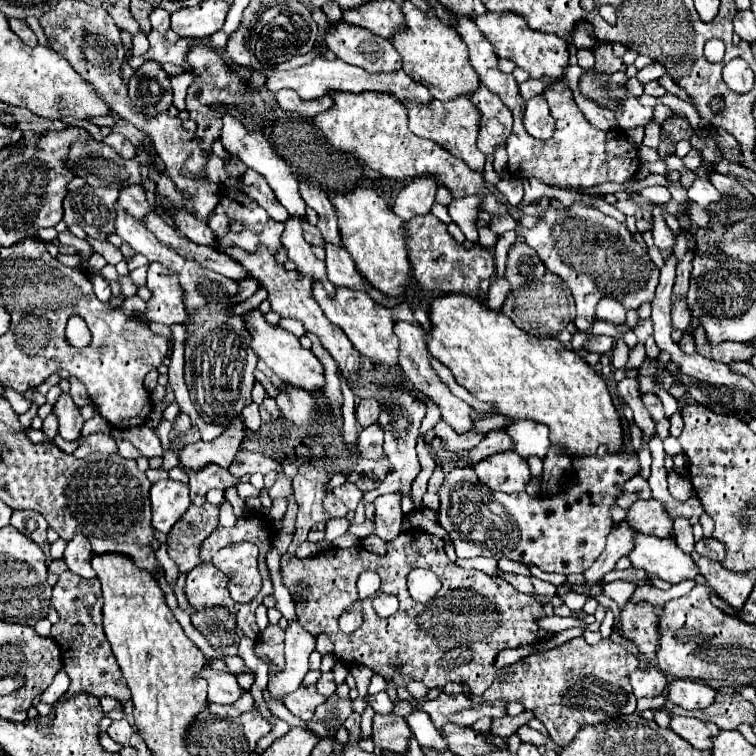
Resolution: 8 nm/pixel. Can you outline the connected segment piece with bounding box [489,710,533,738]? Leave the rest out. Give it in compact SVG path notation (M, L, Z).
M521 712L519 716L511 718L511 716L503 716L503 718L493 718L493 724L491 724L491 734L493 736L499 736L499 738L509 738L511 734L515 734L515 730L519 730L523 724L527 724L529 720L533 718L531 712Z

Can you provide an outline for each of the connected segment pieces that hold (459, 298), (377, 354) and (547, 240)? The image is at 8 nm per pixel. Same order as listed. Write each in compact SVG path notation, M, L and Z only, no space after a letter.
M463 294L435 298L429 308L433 324L431 336L427 338L429 352L443 362L453 372L457 384L465 386L477 400L493 404L497 414L511 420L529 418L543 422L551 430L551 444L559 446L569 456L593 456L599 446L605 446L611 454L625 450L623 424L617 416L607 384L577 352L565 348L559 340L537 338L523 332L505 314L493 312L479 300Z
M313 284L313 296L315 300L319 302L319 306L323 308L325 316L337 324L345 334L347 338L353 342L353 346L365 354L367 358L371 358L373 362L379 362L379 364L385 364L385 366L397 366L399 364L399 340L393 332L393 326L397 320L405 320L409 324L415 324L415 326L421 326L415 316L413 316L413 310L407 306L407 304L397 304L393 308L389 306L383 306L379 302L375 302L369 294L365 292L357 292L357 290L349 290L349 288L337 288L337 294L335 298L329 298L323 290L321 284Z
M573 204L567 212L549 208L535 228L523 228L521 234L539 254L545 268L569 284L577 306L577 330L587 332L593 326L597 302L605 296L621 302L625 310L637 310L645 300L653 300L659 270L627 226L605 216L597 208L585 208L581 204Z

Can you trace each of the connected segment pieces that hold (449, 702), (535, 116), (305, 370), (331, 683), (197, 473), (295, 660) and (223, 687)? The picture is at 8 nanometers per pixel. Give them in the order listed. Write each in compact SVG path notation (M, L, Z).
M439 694L435 700L421 704L421 710L425 710L431 716L437 730L441 730L445 724L449 724L451 714L461 712L465 708L471 708L471 704L469 704L469 698L463 694L459 694L459 696Z
M543 94L533 96L527 100L527 110L525 110L525 120L523 120L527 132L537 138L537 140L549 140L555 132L555 118L551 116L549 104Z
M259 310L249 312L247 328L253 336L253 350L281 380L285 380L293 388L301 388L301 390L307 390L307 392L323 392L323 388L325 388L323 364L317 360L317 356L311 350L305 350L293 334L289 334L281 326L267 324Z
M333 672L321 674L321 678L317 682L317 692L329 698L331 694L335 694L335 690L337 690L337 686L335 686L335 680L333 680Z
M207 464L199 470L189 470L189 468L183 468L181 470L189 476L189 486L191 486L191 502L195 506L201 506L205 504L205 494L211 490L211 488L229 488L229 486L235 486L239 482L239 478L233 478L225 468L219 468L217 464Z
M289 622L289 628L285 630L285 668L279 670L277 666L271 666L271 660L265 656L259 656L269 666L269 684L267 692L273 700L283 702L285 696L289 696L293 690L299 688L303 676L309 672L309 654L315 650L315 636L309 634L305 628L301 628L299 622Z
M205 668L201 676L209 682L209 702L219 702L219 704L233 704L237 702L245 690L237 684L237 676L231 672L217 672L211 668Z

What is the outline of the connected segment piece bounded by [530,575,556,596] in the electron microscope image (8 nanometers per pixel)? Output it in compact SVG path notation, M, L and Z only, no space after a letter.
M532 575L530 576L530 578L534 585L535 592L537 592L538 594L549 596L553 596L556 594L556 586L552 585L549 582L542 581Z

